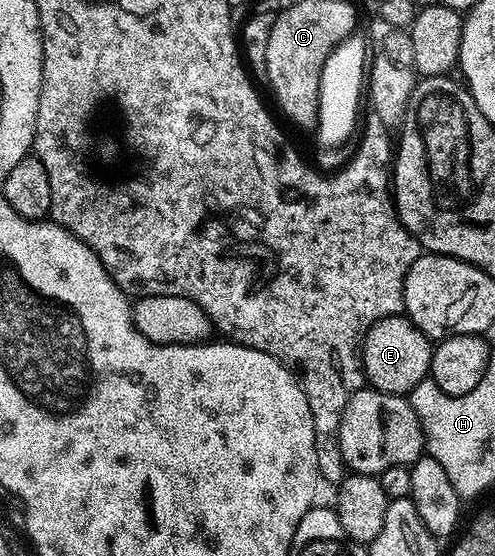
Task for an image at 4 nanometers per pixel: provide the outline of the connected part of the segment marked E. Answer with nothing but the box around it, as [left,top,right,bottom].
[361,315,432,396]

